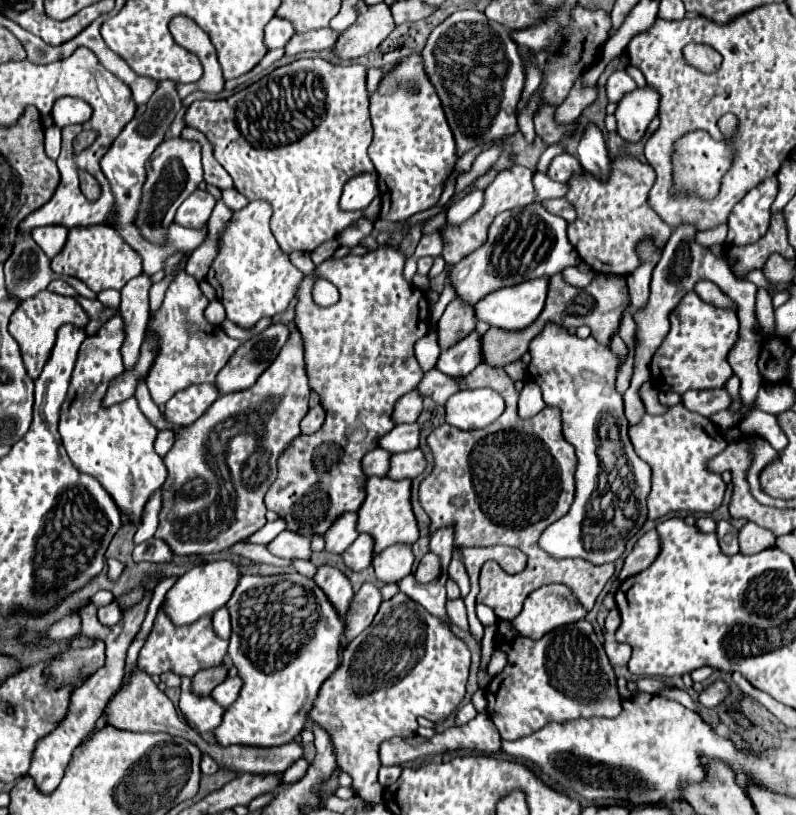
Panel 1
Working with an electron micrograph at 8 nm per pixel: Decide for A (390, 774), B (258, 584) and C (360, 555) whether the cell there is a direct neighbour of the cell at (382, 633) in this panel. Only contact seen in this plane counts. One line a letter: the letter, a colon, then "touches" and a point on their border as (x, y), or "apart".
A: touches (377, 778)
B: touches (322, 685)
C: apart

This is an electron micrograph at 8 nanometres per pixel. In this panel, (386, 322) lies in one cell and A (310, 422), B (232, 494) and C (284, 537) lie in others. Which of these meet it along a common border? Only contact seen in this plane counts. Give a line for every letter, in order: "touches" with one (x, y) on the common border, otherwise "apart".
A: touches (321, 424)
B: touches (276, 470)
C: touches (299, 533)

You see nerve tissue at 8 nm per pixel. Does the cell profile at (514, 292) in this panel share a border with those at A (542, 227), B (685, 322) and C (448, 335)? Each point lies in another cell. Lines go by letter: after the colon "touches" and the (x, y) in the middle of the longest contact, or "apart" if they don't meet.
A: touches (509, 286)
B: apart
C: touches (474, 314)

